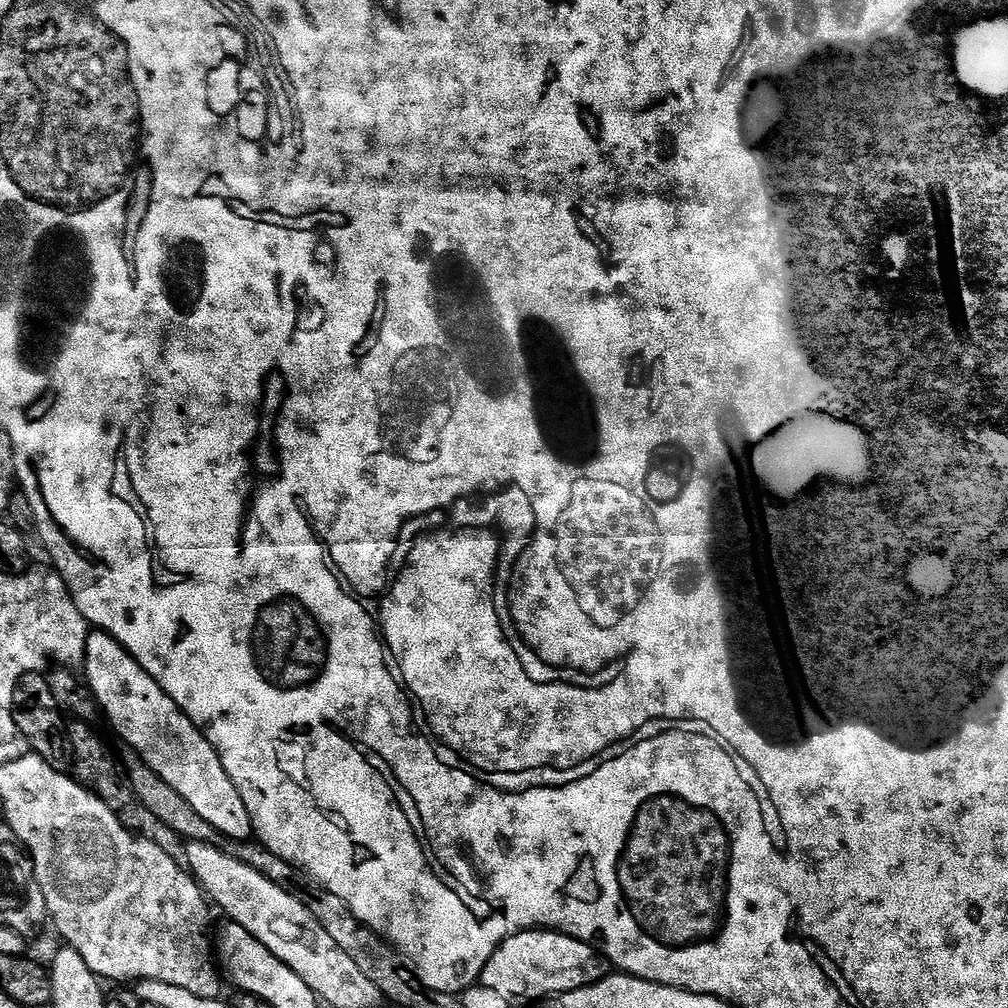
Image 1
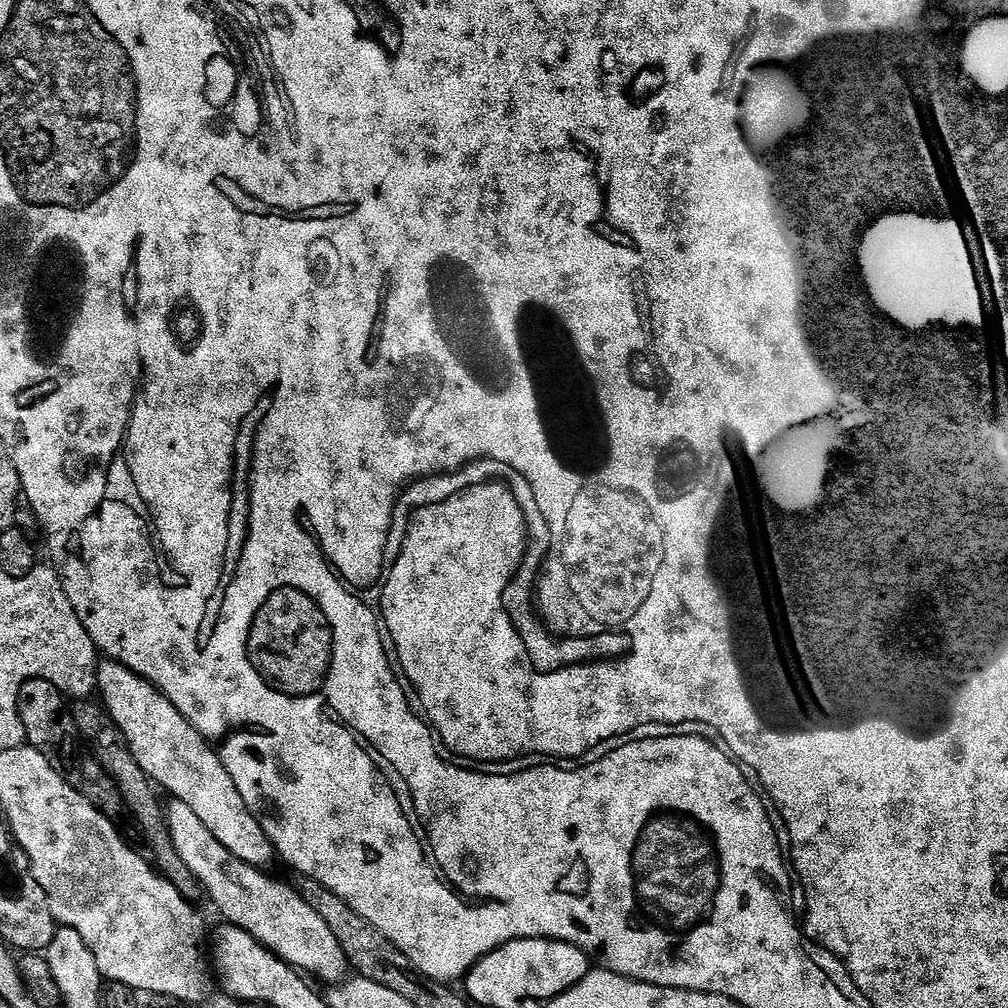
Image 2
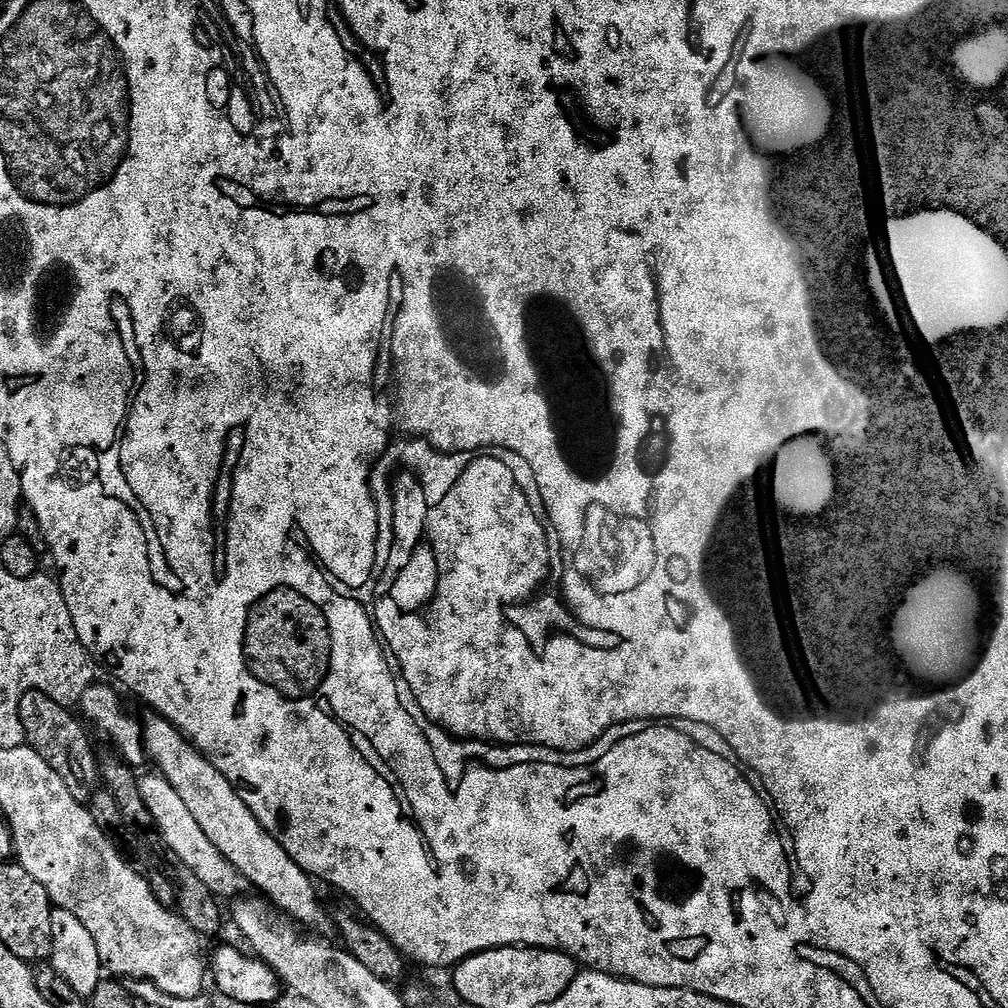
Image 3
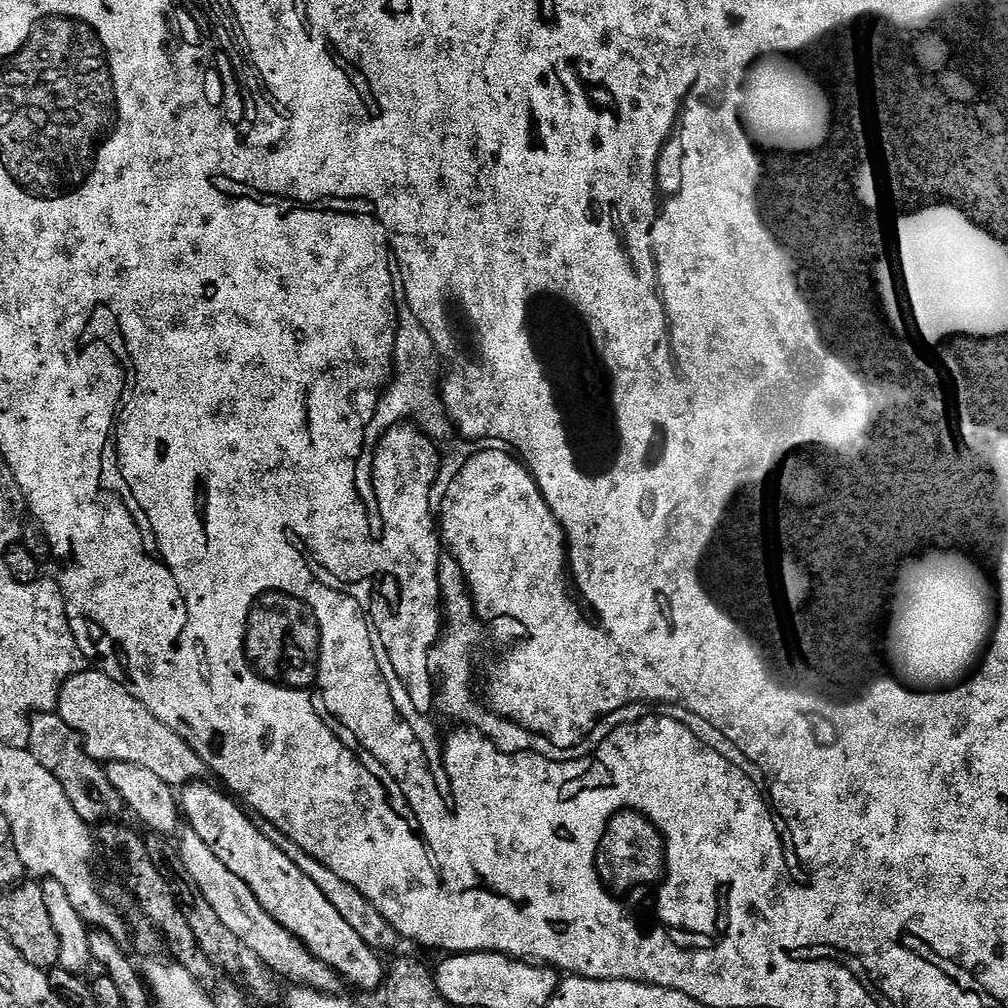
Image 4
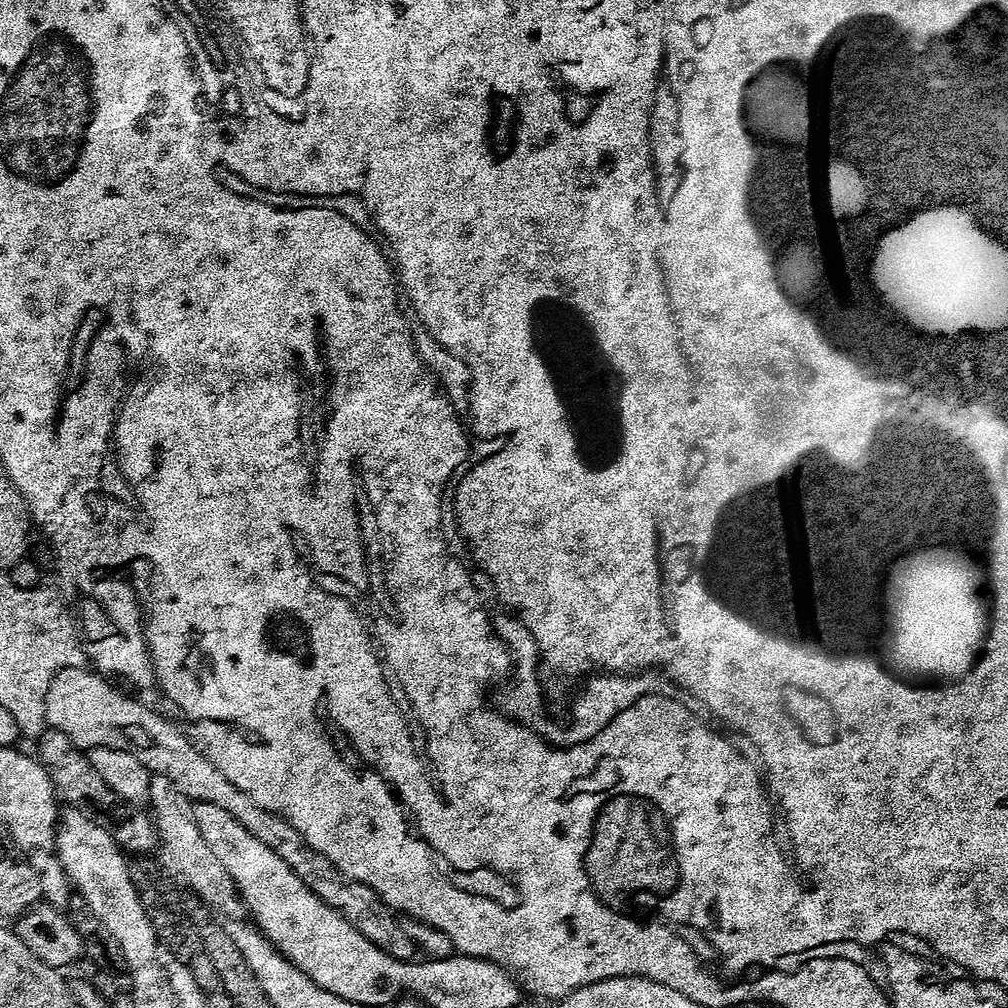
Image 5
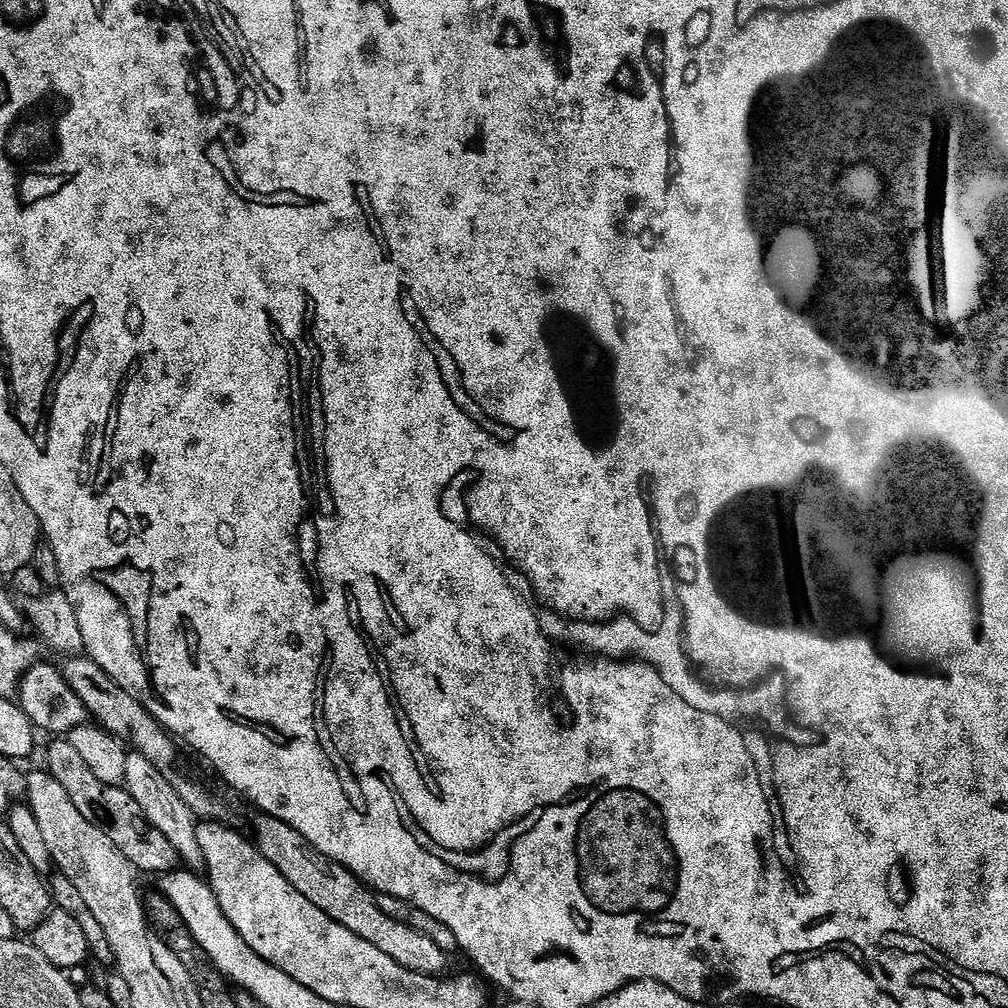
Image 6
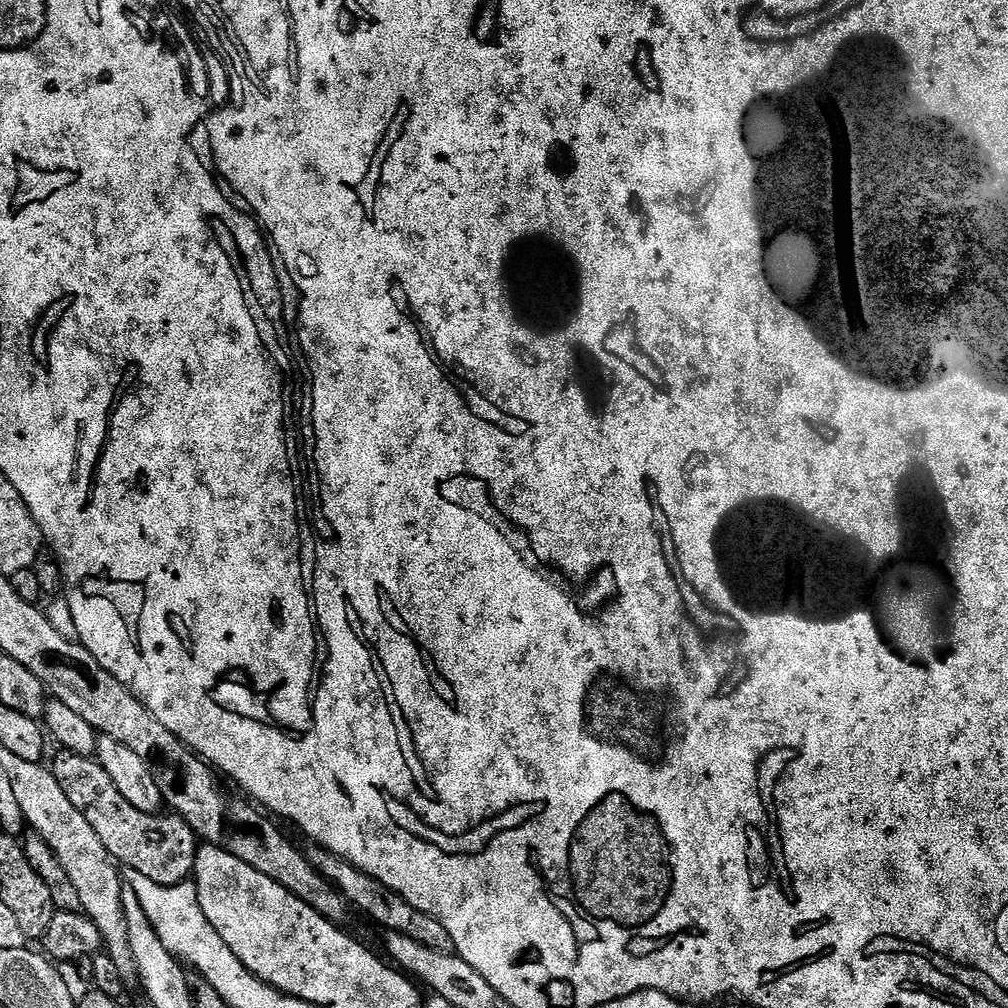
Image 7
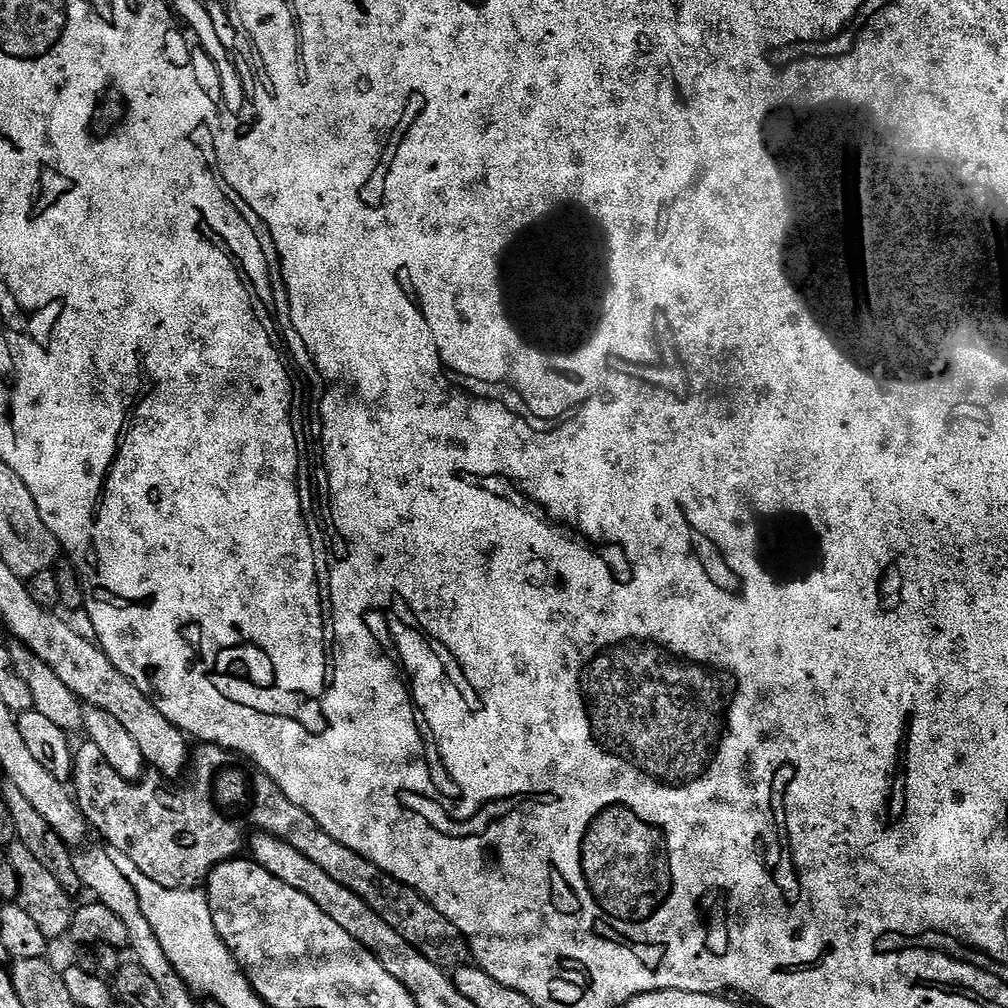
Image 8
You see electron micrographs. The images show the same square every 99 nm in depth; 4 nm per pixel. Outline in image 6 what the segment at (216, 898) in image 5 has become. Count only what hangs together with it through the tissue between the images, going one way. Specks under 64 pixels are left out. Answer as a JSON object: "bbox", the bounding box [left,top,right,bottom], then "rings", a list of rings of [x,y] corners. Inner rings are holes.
{"bbox":[124,754,205,869],"rings":[[[132,754],[129,755],[126,762],[124,784],[134,798],[134,802],[138,802],[142,814],[153,829],[166,834],[170,846],[174,846],[177,857],[183,863],[185,860],[186,863],[184,864],[189,869],[203,869],[205,867],[204,855],[198,846],[198,834],[196,833],[198,818],[190,810],[190,806],[186,806],[186,802],[182,802],[182,798],[178,798],[178,790],[174,790],[174,786],[169,782],[167,775],[161,774],[146,757]]]}

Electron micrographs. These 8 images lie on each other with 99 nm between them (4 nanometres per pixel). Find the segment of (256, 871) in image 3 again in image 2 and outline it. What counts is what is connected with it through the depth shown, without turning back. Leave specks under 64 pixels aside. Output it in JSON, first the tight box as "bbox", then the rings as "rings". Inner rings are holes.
{"bbox":[96,658,274,869],"rings":[[[104,658],[99,661],[96,687],[108,716],[120,727],[138,766],[142,766],[149,780],[161,789],[164,787],[171,799],[186,802],[186,806],[202,818],[202,826],[206,826],[234,858],[252,868],[267,869],[267,864],[274,860],[270,838],[266,838],[262,826],[254,814],[250,814],[246,802],[242,802],[242,794],[238,794],[234,778],[226,774],[226,766],[222,766],[217,749],[206,743],[204,736],[192,728],[188,719],[157,692],[153,684],[117,660]]]}

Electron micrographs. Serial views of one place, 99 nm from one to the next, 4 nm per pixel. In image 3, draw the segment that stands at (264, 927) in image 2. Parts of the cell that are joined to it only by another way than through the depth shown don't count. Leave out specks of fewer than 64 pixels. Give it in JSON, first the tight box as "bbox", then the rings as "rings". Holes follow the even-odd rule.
{"bbox":[139,774,246,898],"rings":[[[159,774],[151,775],[139,777],[140,797],[142,802],[146,802],[146,810],[150,810],[156,823],[156,831],[160,833],[166,846],[170,846],[170,850],[174,850],[174,854],[178,854],[178,858],[182,858],[182,862],[186,862],[186,866],[190,866],[190,870],[194,870],[194,874],[198,874],[198,878],[202,878],[202,882],[206,882],[206,886],[210,886],[210,890],[217,898],[239,897],[243,893],[240,891],[246,888],[244,875],[225,858],[222,850],[218,850],[218,846],[214,846],[210,842],[210,838],[206,838],[202,826],[198,826],[194,814],[190,814],[186,802],[182,802],[178,790],[174,790],[174,786],[170,786],[166,777]]]}

